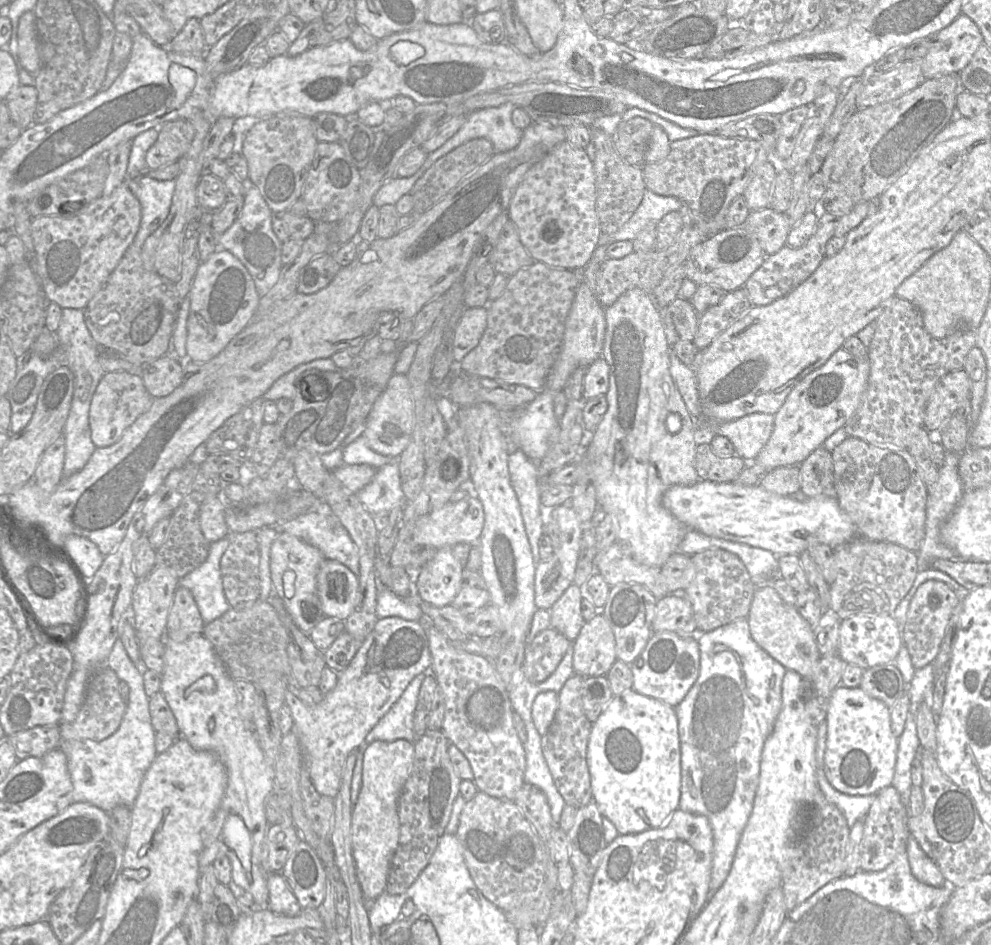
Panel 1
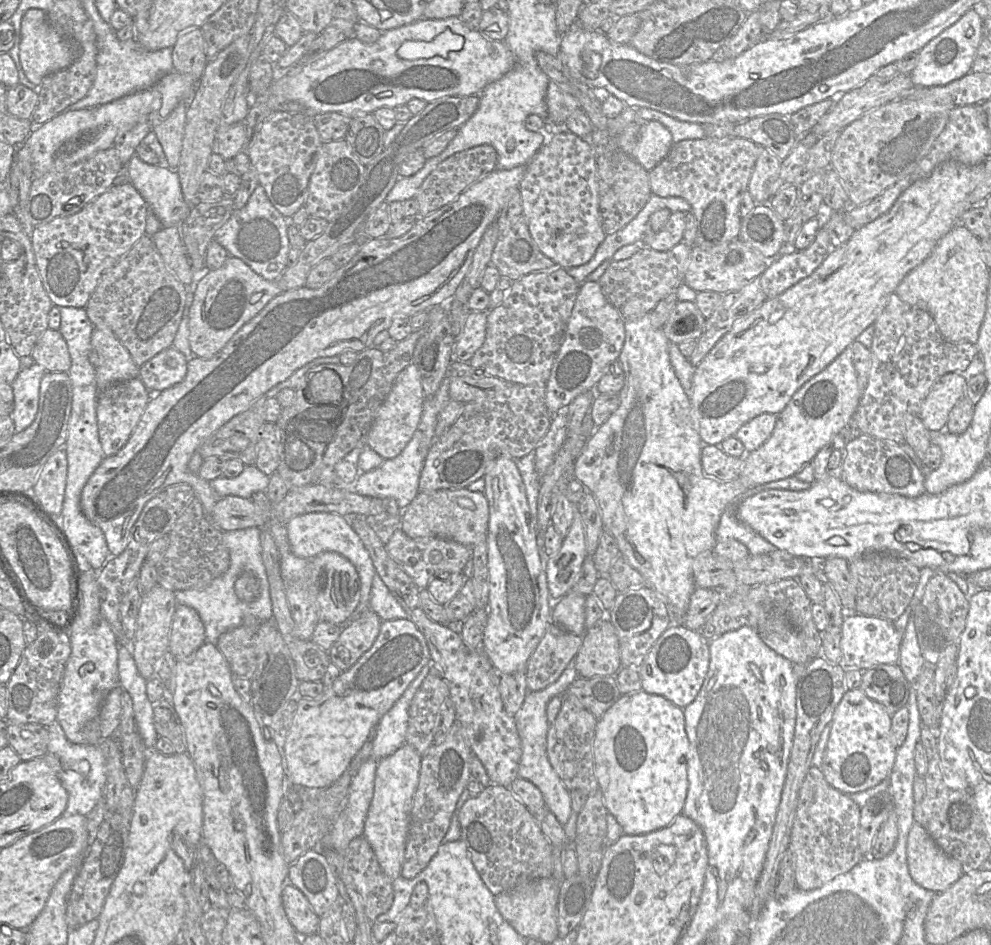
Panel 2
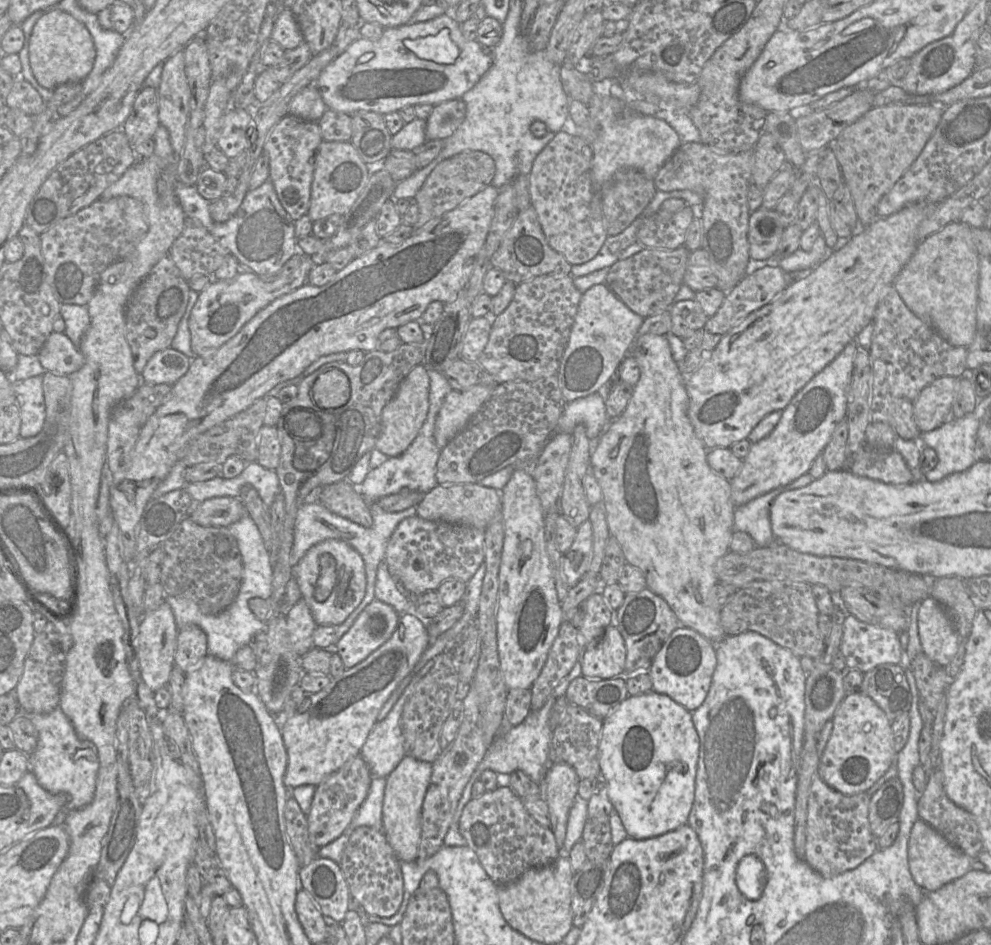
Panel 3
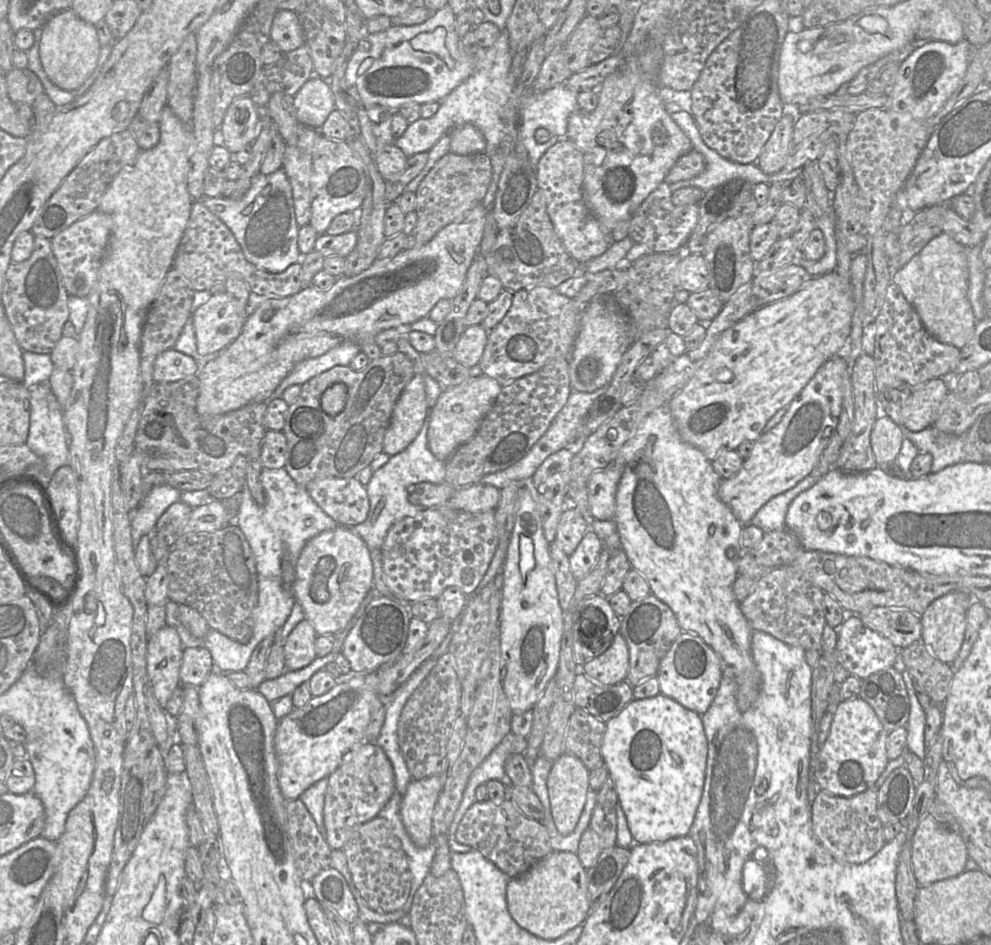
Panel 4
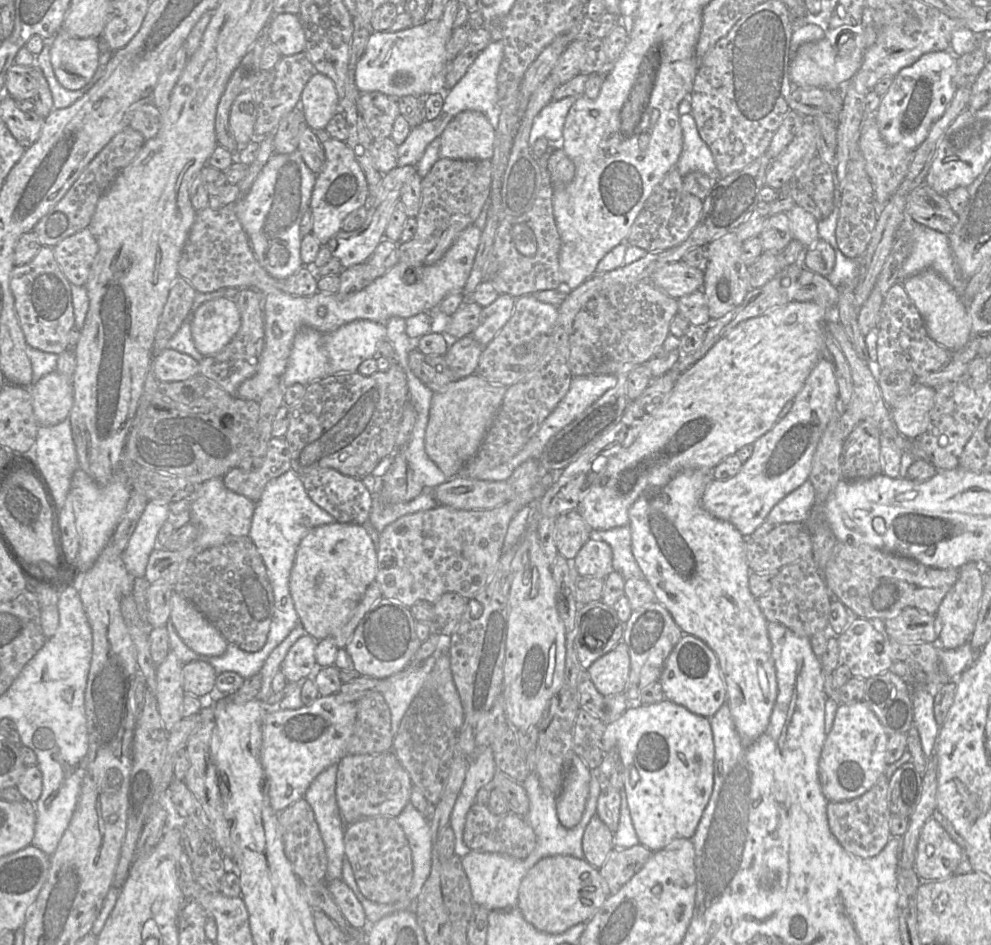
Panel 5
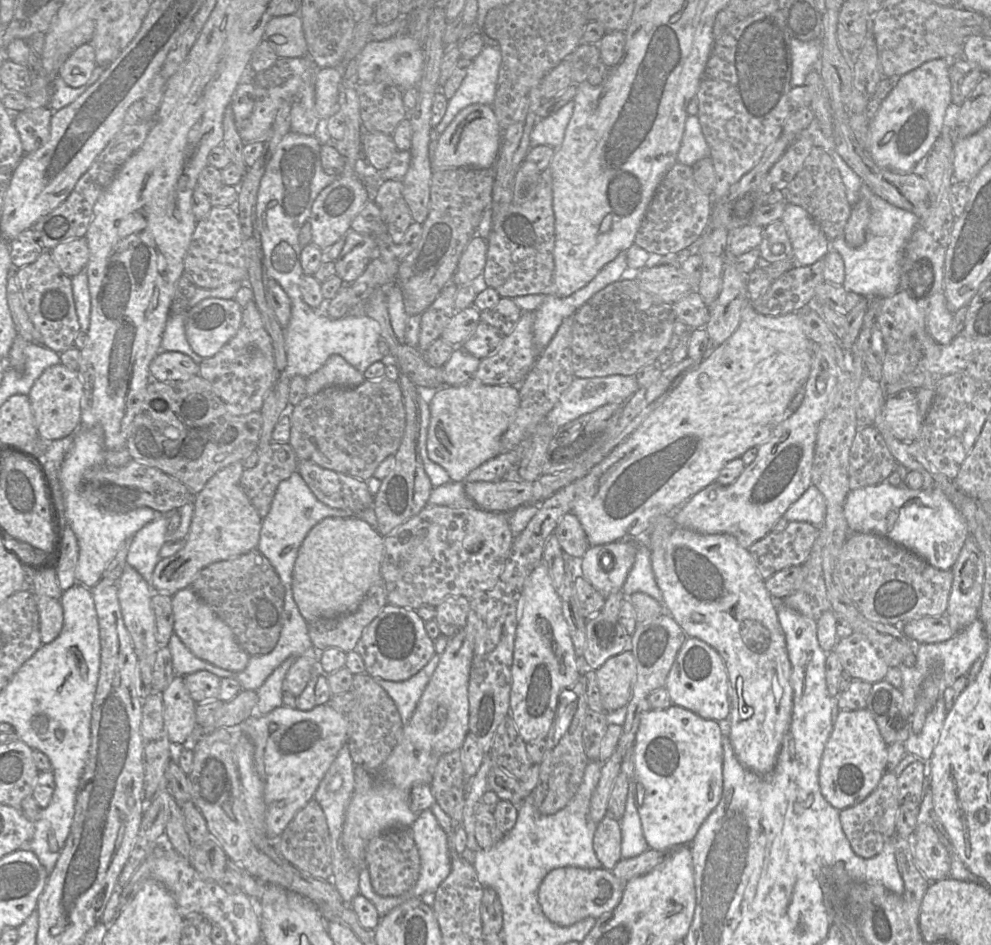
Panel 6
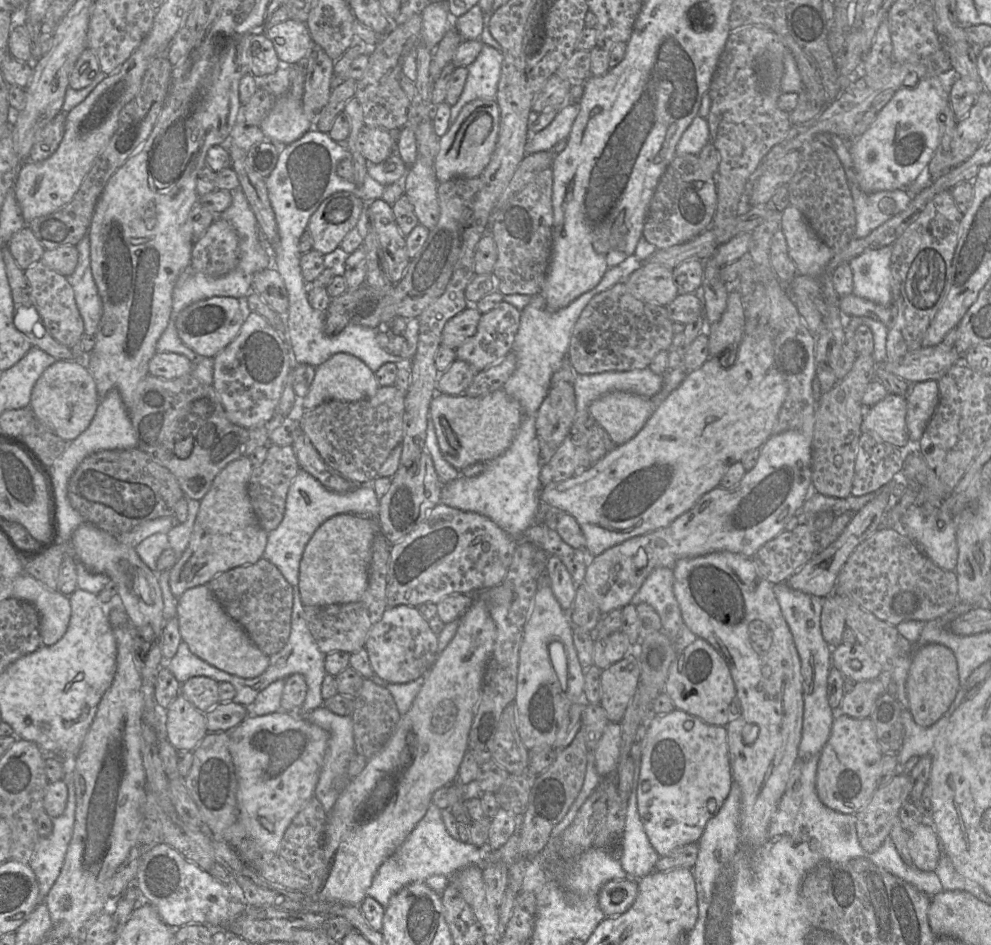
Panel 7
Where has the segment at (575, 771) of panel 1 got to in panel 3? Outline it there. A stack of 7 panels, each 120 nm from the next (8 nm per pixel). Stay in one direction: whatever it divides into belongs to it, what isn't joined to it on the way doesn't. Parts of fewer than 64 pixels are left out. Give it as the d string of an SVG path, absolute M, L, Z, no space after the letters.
M568 704L562 720L552 731L549 763L570 765L575 769L580 780L600 777L598 749L602 727L603 720L576 705Z

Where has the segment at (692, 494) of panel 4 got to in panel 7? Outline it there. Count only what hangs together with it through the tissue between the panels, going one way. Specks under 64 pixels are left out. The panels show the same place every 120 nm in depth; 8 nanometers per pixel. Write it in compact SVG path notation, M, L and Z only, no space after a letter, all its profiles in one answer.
M728 551L678 560L672 567L673 591L686 627L709 642L727 661L740 705L740 715L727 725L732 778L741 790L740 831L748 850L767 838L772 819L786 789L796 756L803 716L801 661L782 615L773 584L759 572L751 557Z

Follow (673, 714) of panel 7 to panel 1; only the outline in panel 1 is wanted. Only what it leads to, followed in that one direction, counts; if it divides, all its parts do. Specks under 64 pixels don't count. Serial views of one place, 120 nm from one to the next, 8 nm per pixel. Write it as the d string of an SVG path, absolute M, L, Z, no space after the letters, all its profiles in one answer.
M634 689L614 695L592 724L587 763L592 800L600 814L613 822L619 834L640 833L662 827L679 808L681 795L681 749L674 707Z

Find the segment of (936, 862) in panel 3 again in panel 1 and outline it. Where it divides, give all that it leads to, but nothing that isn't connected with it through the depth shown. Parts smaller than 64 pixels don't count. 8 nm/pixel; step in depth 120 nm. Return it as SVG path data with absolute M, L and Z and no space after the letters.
M910 834L906 851L911 872L917 880L933 887L941 887L945 884L945 878L935 862L926 855Z

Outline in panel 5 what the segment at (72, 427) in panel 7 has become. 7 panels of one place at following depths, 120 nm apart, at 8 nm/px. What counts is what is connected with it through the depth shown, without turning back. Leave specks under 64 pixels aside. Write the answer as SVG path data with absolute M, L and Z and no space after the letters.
M50 372L31 386L30 393L39 425L54 426L69 418L74 400L72 378Z

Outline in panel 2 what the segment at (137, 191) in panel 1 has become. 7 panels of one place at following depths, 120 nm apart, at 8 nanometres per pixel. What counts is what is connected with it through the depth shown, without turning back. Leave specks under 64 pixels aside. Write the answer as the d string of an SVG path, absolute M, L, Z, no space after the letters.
M153 130L145 136L142 143L155 152L160 163L158 165L147 164L135 154L126 165L126 175L145 199L149 211L159 219L163 227L180 225L189 216L192 206L184 199L178 173L175 169L166 166L164 150Z

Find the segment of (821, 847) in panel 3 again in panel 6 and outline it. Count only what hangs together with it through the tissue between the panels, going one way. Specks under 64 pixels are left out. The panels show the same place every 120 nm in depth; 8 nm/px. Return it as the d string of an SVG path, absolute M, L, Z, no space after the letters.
M885 771L878 785L863 801L839 811L842 830L854 853L863 858L877 855L887 841L896 832L896 820L899 811L898 777L893 772Z

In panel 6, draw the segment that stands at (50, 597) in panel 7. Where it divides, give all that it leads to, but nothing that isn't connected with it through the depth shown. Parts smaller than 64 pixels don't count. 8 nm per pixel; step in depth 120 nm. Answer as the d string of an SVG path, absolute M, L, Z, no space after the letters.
M35 595L39 613L40 638L42 644L54 641L62 631L63 608L60 600Z

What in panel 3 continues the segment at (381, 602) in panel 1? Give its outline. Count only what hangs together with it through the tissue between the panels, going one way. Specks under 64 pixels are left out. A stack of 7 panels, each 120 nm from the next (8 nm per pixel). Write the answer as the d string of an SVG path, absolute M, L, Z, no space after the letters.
M381 562L377 569L375 599L391 605L400 615L416 613L415 600L401 588L385 562Z

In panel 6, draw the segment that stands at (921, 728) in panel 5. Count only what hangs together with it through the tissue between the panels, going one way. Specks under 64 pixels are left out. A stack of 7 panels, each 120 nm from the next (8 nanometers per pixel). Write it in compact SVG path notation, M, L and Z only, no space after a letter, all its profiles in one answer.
M941 696L928 713L922 731L919 734L911 732L908 739L903 743L906 753L916 756L917 760L929 762L939 742L947 713Z

